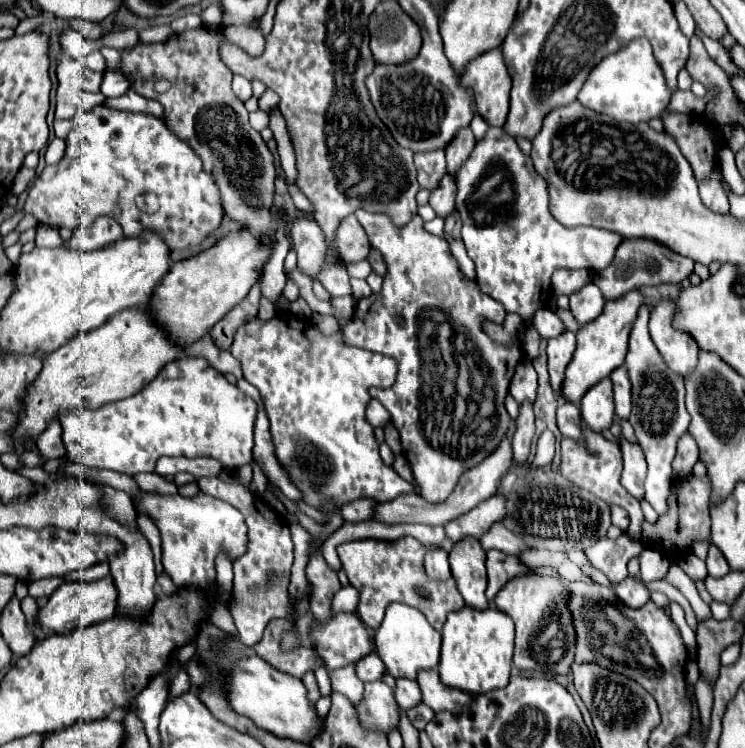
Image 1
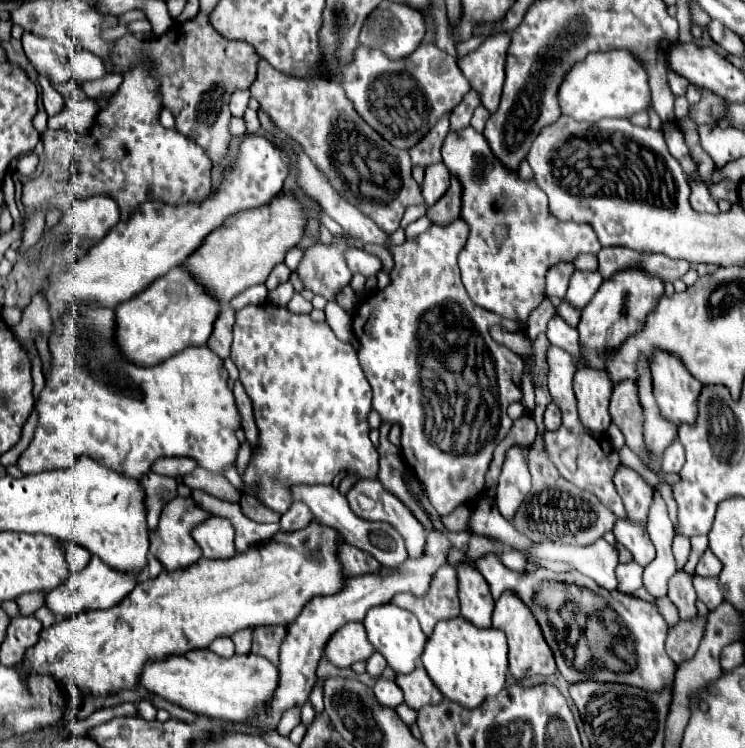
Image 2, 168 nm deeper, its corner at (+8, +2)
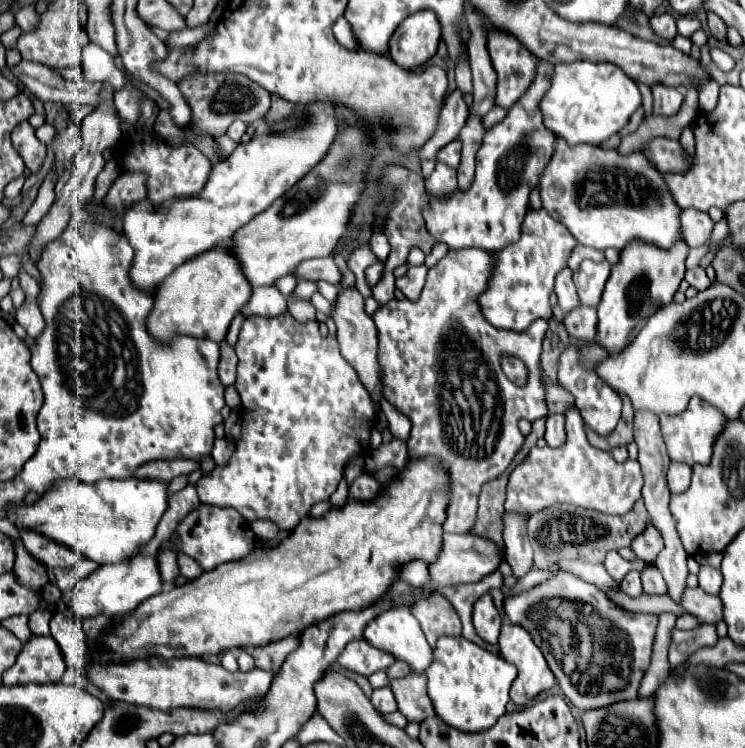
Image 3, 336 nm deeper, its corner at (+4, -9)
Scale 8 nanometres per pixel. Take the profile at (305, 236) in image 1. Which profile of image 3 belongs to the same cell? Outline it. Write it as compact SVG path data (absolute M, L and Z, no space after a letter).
M356 286L350 288L340 288L338 298L332 306L332 320L336 322L336 338L340 344L340 352L342 356L354 366L354 370L358 372L362 384L366 386L366 390L370 392L372 400L378 402L382 396L382 386L380 386L380 366L376 360L376 350L378 350L378 338L376 338L376 326L372 322L372 316L368 316L364 312L364 298L362 294L356 290Z

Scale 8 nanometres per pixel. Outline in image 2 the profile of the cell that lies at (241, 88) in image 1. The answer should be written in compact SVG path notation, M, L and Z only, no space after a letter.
M236 91L230 99L230 113L232 117L242 117L246 107L248 107L248 99L250 99L250 93L244 93L244 91Z

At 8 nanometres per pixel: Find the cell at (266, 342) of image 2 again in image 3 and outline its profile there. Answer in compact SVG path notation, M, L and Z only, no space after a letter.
M288 312L274 316L274 318L264 318L264 316L248 316L242 324L238 342L236 342L236 356L238 356L238 376L236 376L236 390L242 398L242 436L236 442L236 452L230 458L230 462L220 470L214 468L212 474L202 476L196 484L198 488L198 496L204 504L216 504L216 506L228 506L228 508L236 508L246 520L256 520L256 518L266 518L276 522L280 528L296 528L296 524L308 514L308 510L312 508L312 504L328 500L332 496L332 492L336 490L336 484L342 480L342 472L344 466L350 462L350 458L360 456L368 446L370 446L370 430L374 426L374 420L380 412L380 406L368 396L368 390L362 388L360 378L356 376L356 370L344 360L344 356L340 356L340 348L338 348L338 340L334 336L326 336L322 338L322 334L318 332L318 322L298 322L294 320Z

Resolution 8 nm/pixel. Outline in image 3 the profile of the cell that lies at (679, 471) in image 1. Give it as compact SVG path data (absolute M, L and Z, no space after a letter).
M672 462L668 468L668 486L670 492L684 492L690 486L690 474L692 470L688 468L688 464L680 464L680 462Z

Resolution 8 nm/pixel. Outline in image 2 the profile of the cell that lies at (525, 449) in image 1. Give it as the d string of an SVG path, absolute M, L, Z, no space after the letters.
M514 445L508 451L506 461L502 465L500 483L496 491L496 507L500 515L512 521L528 491L530 491L530 473L524 459L524 449L520 445Z

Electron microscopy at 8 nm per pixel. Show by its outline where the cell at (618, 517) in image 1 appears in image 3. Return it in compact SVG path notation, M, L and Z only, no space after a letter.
M646 564L644 570L640 572L640 578L642 578L644 592L666 594L666 584L664 584L664 578L660 576L660 570L656 568L656 564Z

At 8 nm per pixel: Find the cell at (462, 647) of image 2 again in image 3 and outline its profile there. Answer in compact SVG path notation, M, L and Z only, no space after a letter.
M442 636L434 648L432 664L426 668L428 696L436 714L450 726L462 732L482 732L496 724L506 712L510 701L512 680L516 678L514 664L508 664L500 654L494 654L464 636Z

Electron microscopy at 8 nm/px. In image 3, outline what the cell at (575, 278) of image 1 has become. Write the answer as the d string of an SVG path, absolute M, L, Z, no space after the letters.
M564 268L556 274L554 294L558 298L558 306L562 308L562 312L570 312L578 306L578 294L576 294L576 286L572 282L572 270L570 268Z

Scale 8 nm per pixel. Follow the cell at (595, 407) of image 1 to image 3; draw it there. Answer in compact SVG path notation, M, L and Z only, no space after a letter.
M578 342L578 344L570 344L566 348L566 352L560 356L560 366L558 366L558 382L562 388L566 388L574 398L576 398L576 406L580 408L580 414L586 422L588 428L592 428L596 434L606 436L610 434L618 420L620 420L620 410L622 410L622 398L618 392L614 392L602 378L598 378L592 370L590 364L582 366L580 364L580 356L586 358L586 362L600 362L608 356L608 352L598 346L598 344L586 344L586 342Z

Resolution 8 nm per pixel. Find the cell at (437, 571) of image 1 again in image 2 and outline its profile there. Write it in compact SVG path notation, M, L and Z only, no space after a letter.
M360 479L348 493L346 499L350 503L350 509L366 521L388 521L394 529L398 529L406 541L406 549L410 557L420 557L420 553L424 551L426 545L426 529L422 527L422 523L410 513L410 509L398 499L394 497L390 491L384 489L384 485L378 479Z

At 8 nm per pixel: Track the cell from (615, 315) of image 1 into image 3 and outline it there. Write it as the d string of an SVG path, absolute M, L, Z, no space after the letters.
M634 242L624 248L620 262L612 266L612 274L606 282L602 300L598 304L598 344L606 350L622 350L628 346L638 332L644 328L646 318L652 314L654 306L670 304L674 292L684 278L684 260L688 246L678 242L670 250L662 250L644 242Z

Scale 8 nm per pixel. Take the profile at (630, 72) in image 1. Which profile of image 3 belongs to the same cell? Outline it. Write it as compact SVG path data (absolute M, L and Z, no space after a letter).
M572 62L572 64L556 64L556 72L552 76L552 86L540 102L544 112L544 124L556 136L566 138L570 146L580 142L602 144L612 134L620 132L630 116L642 108L642 94L638 84L628 78L622 68L608 62Z

